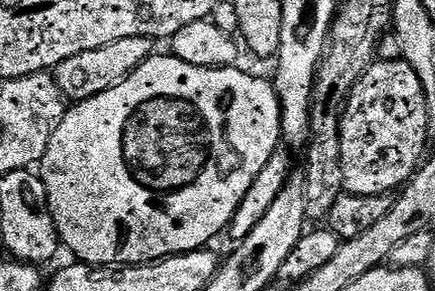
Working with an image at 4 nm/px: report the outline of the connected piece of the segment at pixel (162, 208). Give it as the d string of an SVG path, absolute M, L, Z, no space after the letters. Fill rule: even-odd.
M171 53L153 54L151 59L141 64L136 71L130 73L128 77L123 79L116 87L111 87L106 93L98 93L89 99L83 99L82 102L69 106L65 110L62 118L57 122L56 126L52 128L52 136L46 145L46 151L43 159L40 160L38 167L42 172L44 181L44 195L48 198L48 208L56 222L56 231L60 234L61 244L65 248L68 247L76 254L77 260L83 261L89 265L139 265L142 263L151 263L157 259L167 259L170 255L185 255L187 251L198 251L209 246L208 243L216 234L223 232L228 224L232 222L234 213L240 208L240 202L246 197L246 193L250 189L252 182L258 177L258 173L262 173L262 169L267 162L270 161L273 154L278 151L282 143L282 136L280 133L280 98L276 95L275 86L271 82L268 83L264 79L255 79L252 75L247 75L244 71L239 71L239 66L233 65L230 67L199 67L198 65L190 65L186 61L176 58Z

